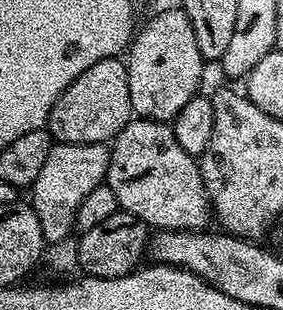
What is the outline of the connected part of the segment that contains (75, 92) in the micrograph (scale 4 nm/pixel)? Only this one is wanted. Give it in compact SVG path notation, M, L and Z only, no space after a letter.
M110 56L93 62L53 102L53 110L45 125L48 132L61 144L107 144L133 119L129 102L129 74L122 59Z

